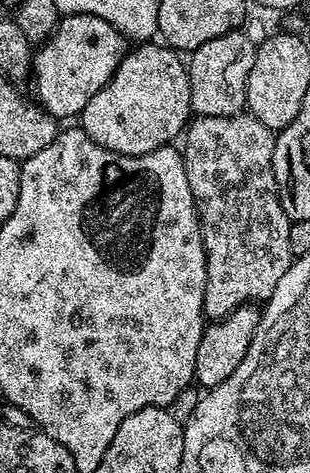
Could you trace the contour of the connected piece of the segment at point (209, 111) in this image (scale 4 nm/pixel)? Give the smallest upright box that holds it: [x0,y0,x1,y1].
[188,30,257,116]

